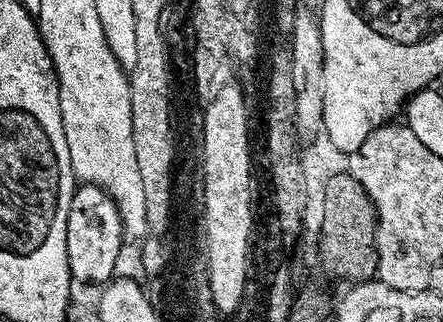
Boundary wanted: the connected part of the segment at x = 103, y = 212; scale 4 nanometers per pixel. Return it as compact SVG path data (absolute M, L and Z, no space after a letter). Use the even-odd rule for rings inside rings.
M81 184L73 191L73 203L67 220L67 246L69 248L69 271L81 282L105 284L114 277L123 241L121 213L113 197L98 186Z

